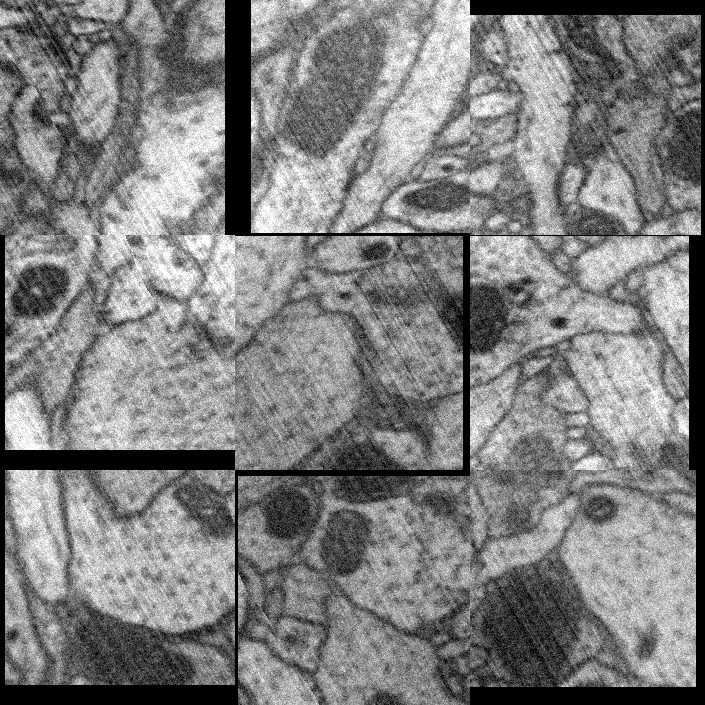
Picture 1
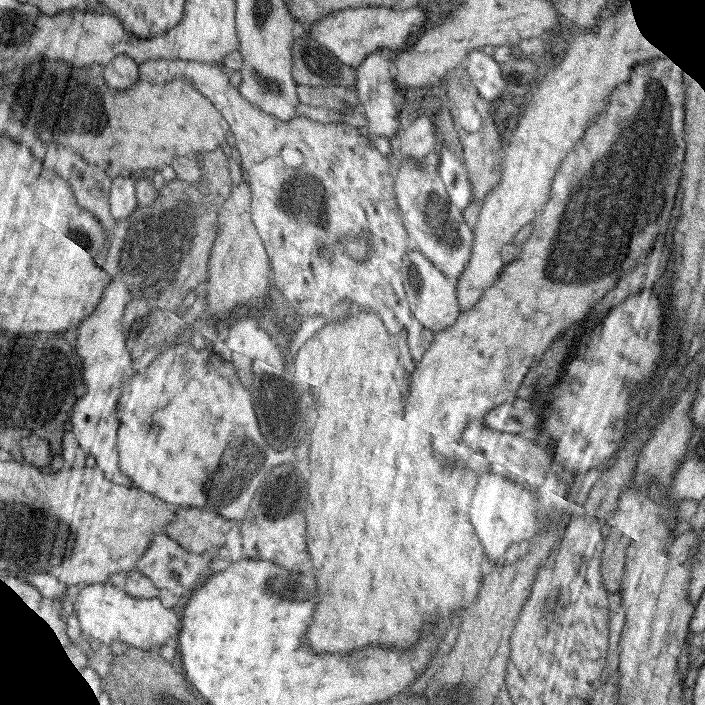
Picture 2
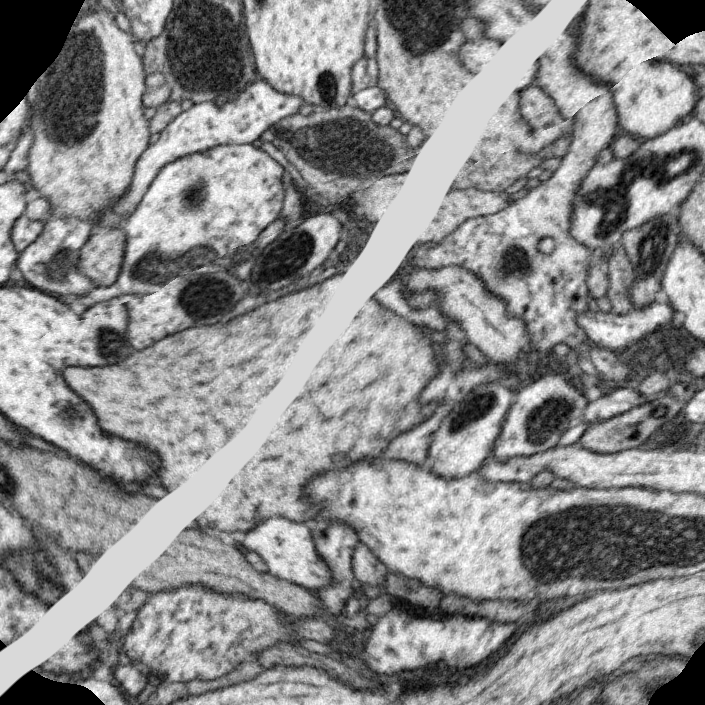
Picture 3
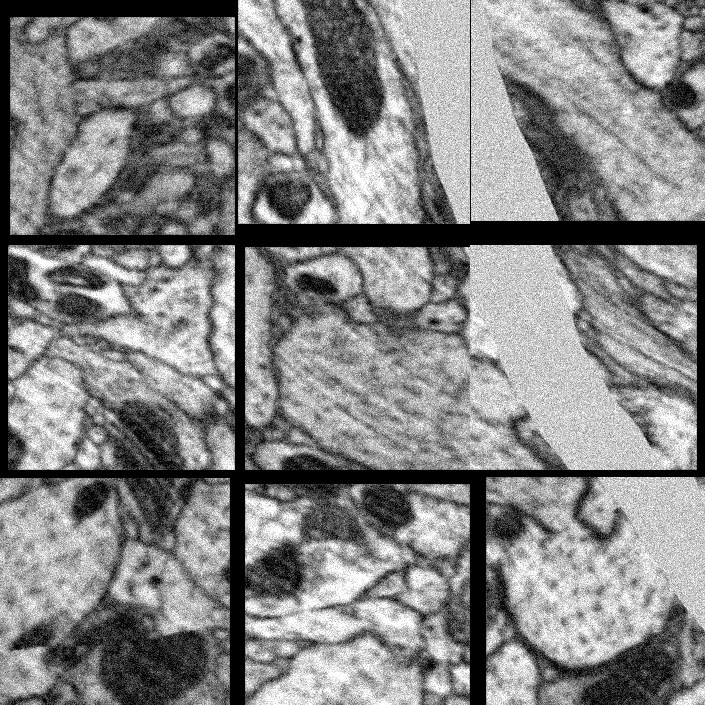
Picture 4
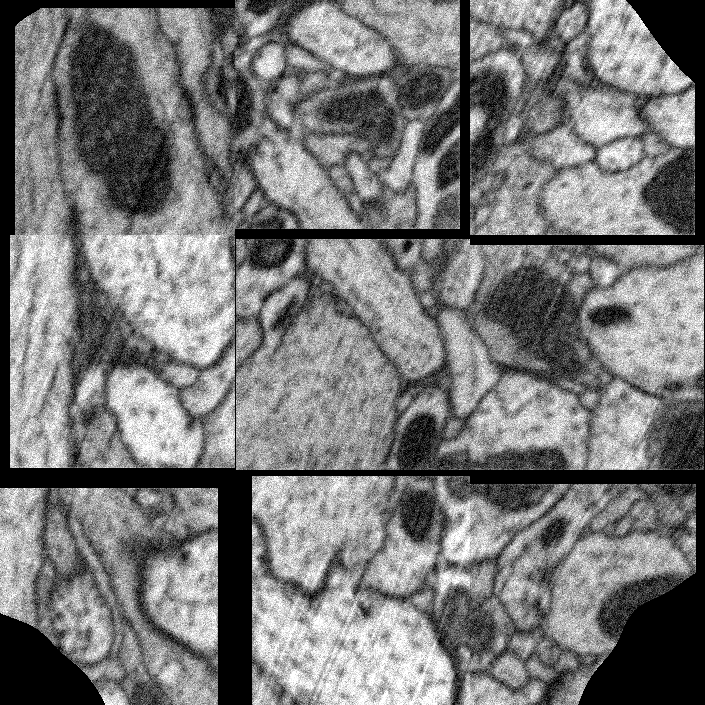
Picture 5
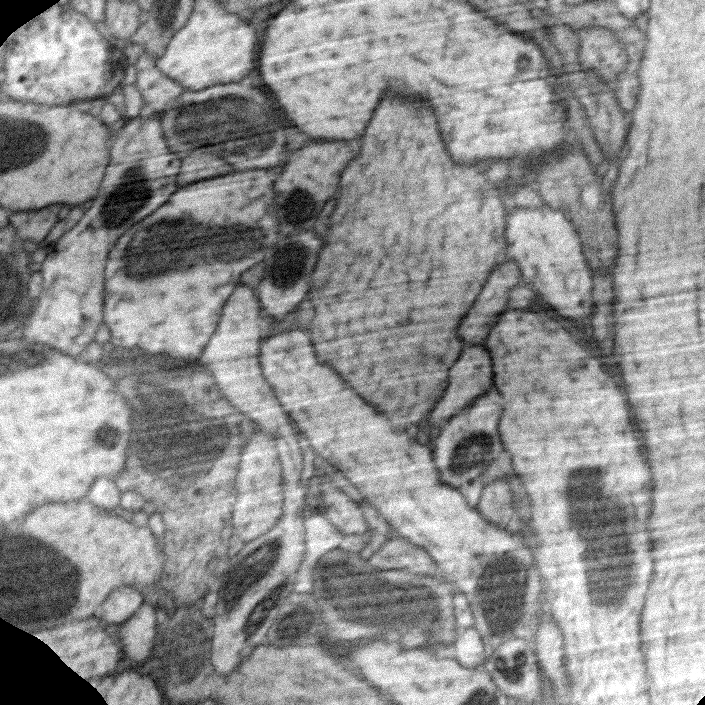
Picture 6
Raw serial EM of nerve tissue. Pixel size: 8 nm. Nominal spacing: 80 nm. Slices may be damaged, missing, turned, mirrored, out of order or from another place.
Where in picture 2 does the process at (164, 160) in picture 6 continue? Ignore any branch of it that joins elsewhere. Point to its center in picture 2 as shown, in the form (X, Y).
(108, 371)

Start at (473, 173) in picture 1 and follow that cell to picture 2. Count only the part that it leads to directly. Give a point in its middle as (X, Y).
(421, 139)

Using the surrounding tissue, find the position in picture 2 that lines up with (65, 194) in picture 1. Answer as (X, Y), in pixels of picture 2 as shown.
(608, 485)

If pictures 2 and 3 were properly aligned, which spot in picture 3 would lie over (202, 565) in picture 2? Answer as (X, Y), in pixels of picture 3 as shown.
(62, 278)

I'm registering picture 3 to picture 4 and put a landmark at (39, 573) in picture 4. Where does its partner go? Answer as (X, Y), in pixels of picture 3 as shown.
(301, 34)

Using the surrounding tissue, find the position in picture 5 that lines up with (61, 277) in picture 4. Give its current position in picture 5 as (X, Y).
(452, 121)

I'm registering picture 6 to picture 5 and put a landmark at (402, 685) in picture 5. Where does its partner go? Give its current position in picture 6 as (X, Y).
(306, 54)

